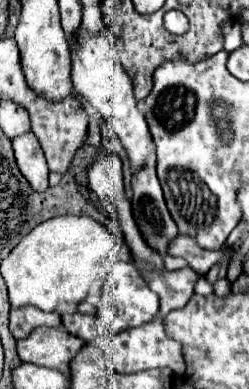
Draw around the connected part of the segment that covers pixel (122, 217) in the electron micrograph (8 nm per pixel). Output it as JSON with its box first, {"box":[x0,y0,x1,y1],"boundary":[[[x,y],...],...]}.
{"box":[87,148,163,266],"boundary":[[[101,148],[101,150],[95,154],[95,160],[93,160],[93,162],[89,164],[89,168],[87,168],[87,180],[89,180],[89,188],[91,188],[91,190],[97,194],[97,198],[101,200],[101,206],[105,208],[107,216],[109,216],[111,220],[115,220],[115,222],[121,226],[121,230],[123,230],[123,234],[125,234],[125,244],[131,248],[133,256],[139,258],[139,260],[147,260],[149,264],[161,266],[161,264],[163,264],[161,256],[155,254],[155,252],[151,252],[149,246],[145,246],[145,240],[141,240],[141,234],[137,232],[137,224],[133,224],[131,204],[129,204],[129,200],[127,200],[127,196],[125,196],[125,190],[123,190],[121,160],[119,160],[115,154],[109,154],[107,150]]]}

